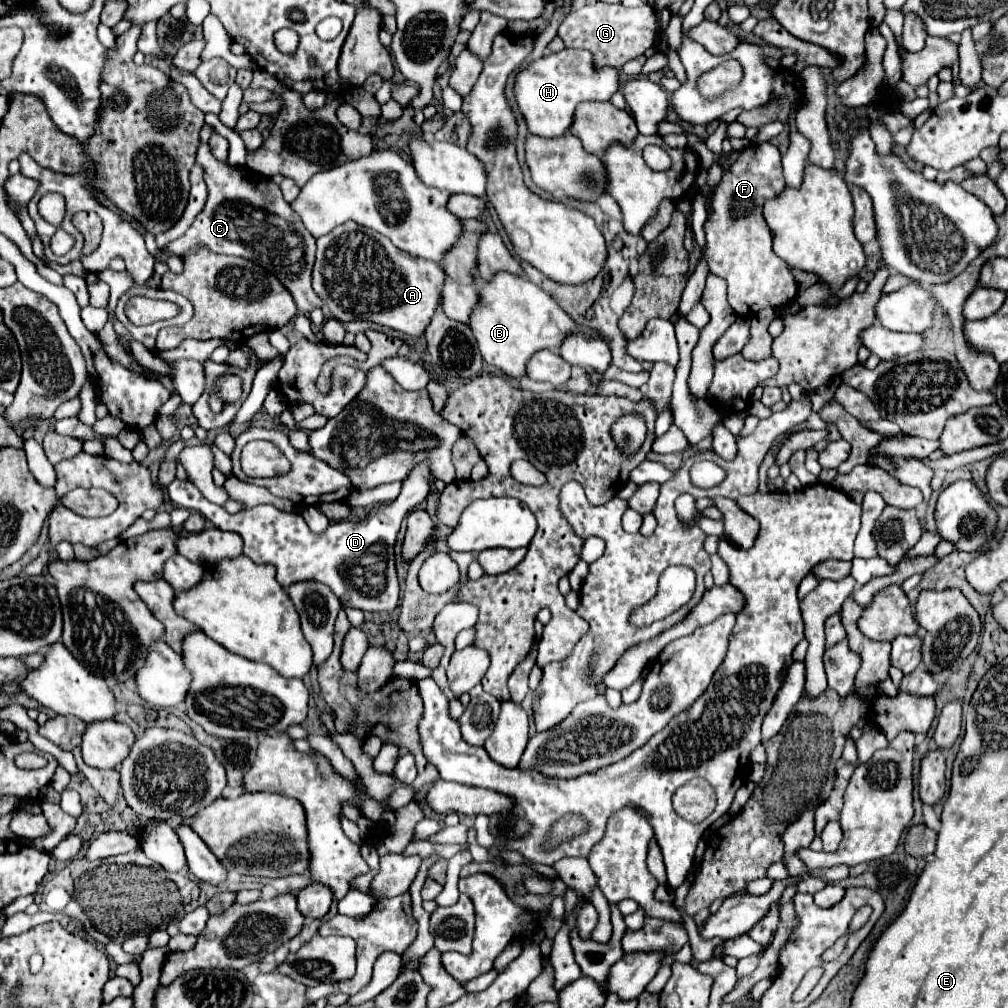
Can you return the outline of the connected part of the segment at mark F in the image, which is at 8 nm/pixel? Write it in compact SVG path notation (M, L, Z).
M771 142L751 144L739 156L737 164L731 164L729 172L721 180L713 196L713 216L705 222L707 234L707 262L709 270L727 280L729 306L739 316L751 316L763 308L781 308L795 302L797 282L789 272L789 266L775 256L773 236L761 214L763 204L775 198L785 188L781 154Z

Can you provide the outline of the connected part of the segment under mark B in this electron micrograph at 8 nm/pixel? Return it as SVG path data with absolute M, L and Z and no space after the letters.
M507 272L497 274L491 282L483 282L477 274L475 278L479 282L481 300L471 314L471 330L477 338L479 352L485 362L497 366L513 380L521 380L525 376L527 362L537 350L559 350L569 334L577 332L587 338L607 340L599 330L577 324L547 292L543 292L527 278L517 278Z

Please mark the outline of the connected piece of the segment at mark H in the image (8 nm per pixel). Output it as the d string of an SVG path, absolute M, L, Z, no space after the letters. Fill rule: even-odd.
M561 50L543 56L519 72L515 82L515 98L527 120L529 132L545 138L559 138L569 132L575 108L581 102L609 102L619 90L619 72L615 68L595 68L587 50Z

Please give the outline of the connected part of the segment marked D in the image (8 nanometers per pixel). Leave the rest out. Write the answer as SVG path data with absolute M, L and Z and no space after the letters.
M421 462L413 468L407 480L403 480L401 494L391 504L375 506L365 520L341 520L331 522L323 534L313 534L297 512L283 512L275 506L255 506L237 514L225 512L225 508L207 502L201 492L187 480L175 478L167 494L169 498L187 508L207 516L217 528L235 532L243 538L243 554L255 564L273 564L277 568L277 582L287 588L301 580L319 580L339 596L341 604L391 614L399 602L399 582L395 572L393 546L401 520L419 506L431 490L429 462Z

